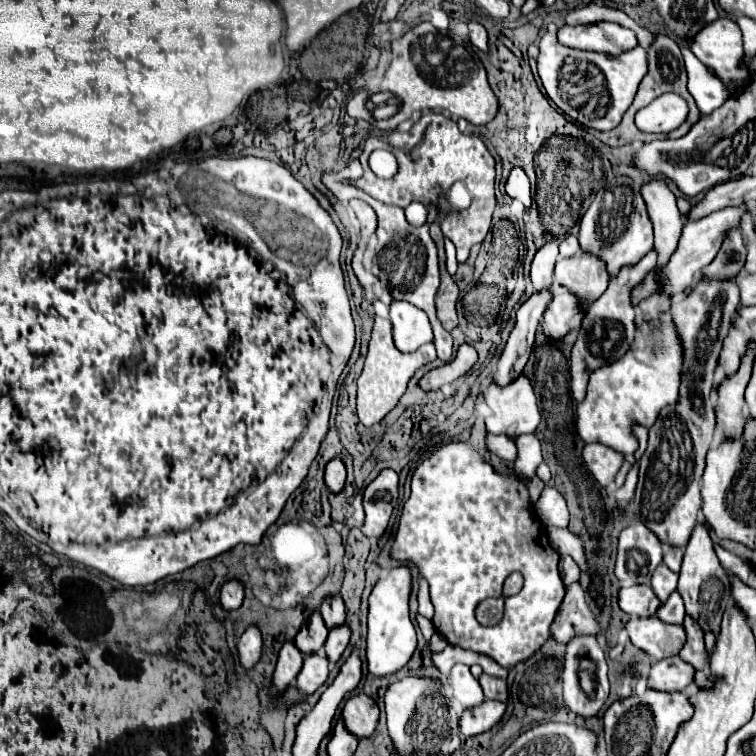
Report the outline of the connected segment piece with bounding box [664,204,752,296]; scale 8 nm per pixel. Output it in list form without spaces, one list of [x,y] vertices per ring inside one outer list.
[[[748,204],[744,206],[736,206],[736,208],[722,208],[718,212],[712,212],[700,220],[688,220],[682,236],[680,236],[680,246],[676,248],[676,254],[672,254],[672,262],[668,264],[668,270],[664,270],[664,274],[668,274],[668,286],[664,286],[664,290],[668,290],[668,294],[678,294],[684,288],[688,288],[694,282],[694,274],[698,270],[702,270],[704,266],[708,266],[708,262],[712,262],[712,258],[718,254],[726,232],[732,228],[740,228],[740,218],[744,214],[748,214],[752,208]]]

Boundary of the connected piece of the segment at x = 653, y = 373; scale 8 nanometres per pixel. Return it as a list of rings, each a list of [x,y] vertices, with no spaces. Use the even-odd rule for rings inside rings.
[[[668,314],[668,318],[664,318],[664,322],[656,326],[656,330],[650,330],[646,324],[642,324],[640,330],[636,332],[636,342],[632,344],[632,350],[628,350],[628,354],[620,358],[620,362],[602,366],[590,374],[588,394],[584,402],[578,404],[578,410],[576,410],[576,432],[586,444],[604,442],[606,446],[622,450],[624,454],[634,454],[638,450],[638,442],[630,432],[632,422],[638,422],[646,428],[652,426],[652,422],[656,422],[656,414],[668,402],[676,402],[678,398],[678,386],[680,386],[680,344],[678,342],[680,340],[676,338],[676,330]]]

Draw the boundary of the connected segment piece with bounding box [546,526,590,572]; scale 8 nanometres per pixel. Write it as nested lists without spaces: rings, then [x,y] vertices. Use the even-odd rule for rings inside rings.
[[[548,526],[546,528],[548,532],[548,540],[552,542],[552,548],[558,552],[558,554],[568,554],[576,560],[576,564],[584,570],[584,572],[590,572],[588,564],[586,564],[586,556],[584,556],[584,548],[582,548],[582,540],[580,536],[568,532],[568,530],[562,530],[562,528],[554,528],[554,526]]]

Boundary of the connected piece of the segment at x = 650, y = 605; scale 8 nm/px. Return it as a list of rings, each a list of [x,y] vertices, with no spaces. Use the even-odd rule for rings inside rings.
[[[634,584],[620,590],[620,608],[630,616],[654,616],[662,606],[648,584]]]

